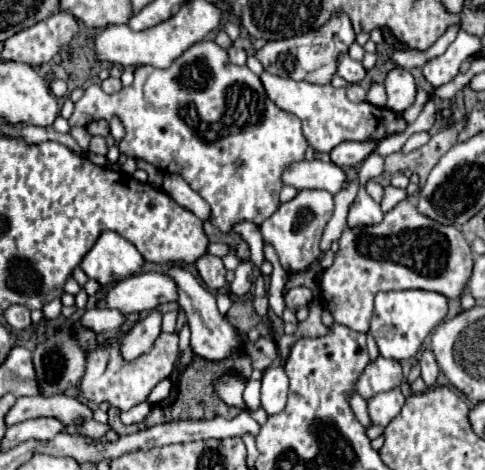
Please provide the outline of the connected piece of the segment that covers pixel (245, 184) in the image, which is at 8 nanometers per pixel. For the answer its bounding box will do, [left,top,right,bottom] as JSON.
[68,38,308,232]

